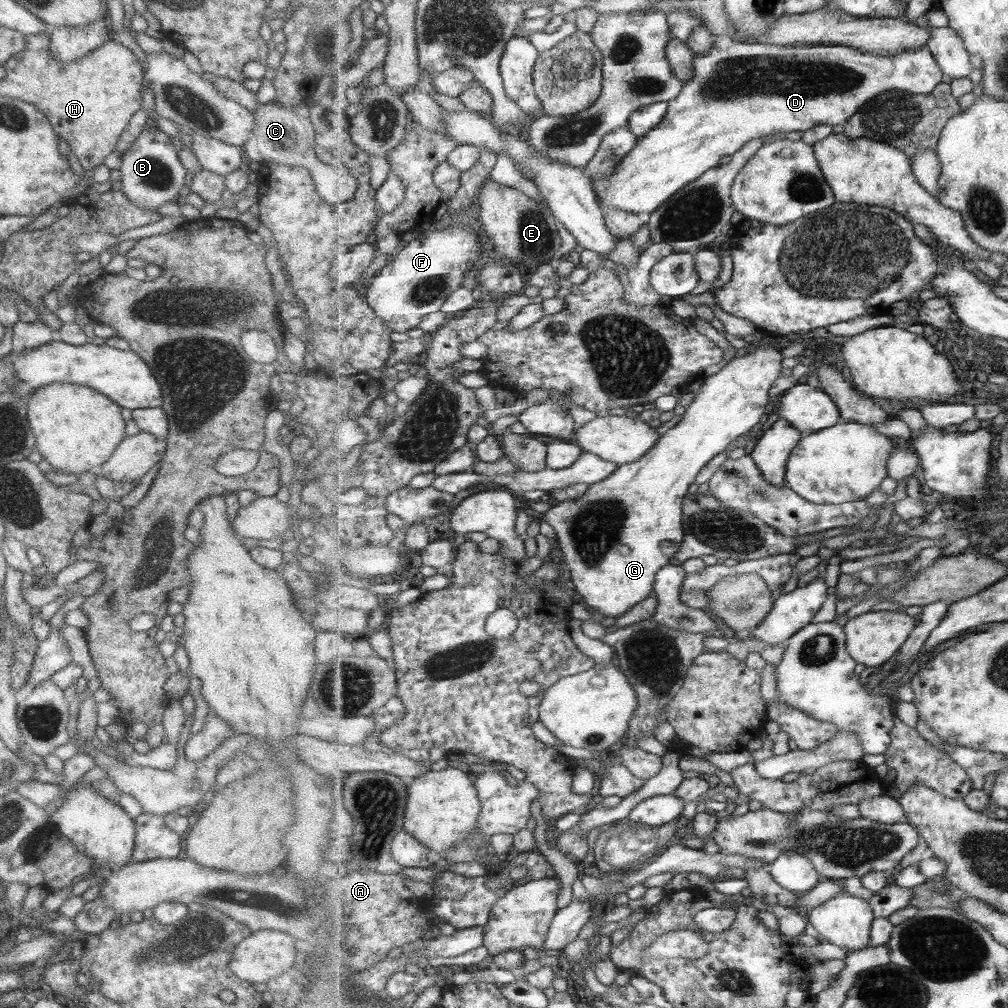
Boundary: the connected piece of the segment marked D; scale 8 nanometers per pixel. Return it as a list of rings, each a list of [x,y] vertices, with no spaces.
[[[716,36],[715,44],[709,52],[696,55],[694,58],[695,78],[684,84],[682,94],[677,98],[670,100],[669,108],[665,118],[650,133],[644,137],[639,137],[635,148],[621,162],[616,164],[616,169],[604,179],[594,181],[594,191],[597,193],[604,210],[616,208],[617,210],[626,210],[633,214],[650,217],[666,200],[669,200],[675,193],[680,191],[685,185],[696,181],[702,177],[707,170],[713,167],[719,167],[723,156],[733,156],[738,150],[742,149],[748,142],[763,137],[768,137],[782,132],[795,132],[800,130],[805,132],[814,126],[828,124],[837,126],[837,124],[846,124],[846,122],[862,108],[871,98],[875,98],[888,90],[907,91],[915,94],[931,94],[935,89],[942,85],[943,72],[934,54],[925,48],[907,51],[895,56],[877,56],[875,54],[863,54],[850,46],[831,46],[830,44],[761,44],[744,43],[731,39],[729,36]]]

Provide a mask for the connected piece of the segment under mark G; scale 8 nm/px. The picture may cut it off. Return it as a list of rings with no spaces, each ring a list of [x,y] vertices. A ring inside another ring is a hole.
[[[772,341],[761,342],[754,344],[752,351],[747,355],[737,357],[727,362],[719,372],[702,377],[700,379],[699,388],[695,393],[695,398],[689,406],[686,406],[683,418],[672,429],[669,429],[661,436],[657,445],[651,449],[645,457],[642,457],[638,462],[621,465],[609,478],[591,485],[589,491],[578,500],[565,501],[561,504],[557,503],[544,513],[543,517],[545,521],[555,530],[559,540],[560,551],[563,553],[563,562],[567,564],[567,568],[570,571],[571,586],[582,596],[588,608],[594,608],[596,612],[602,616],[616,620],[625,613],[630,612],[634,606],[639,605],[640,602],[647,600],[647,598],[653,595],[656,576],[658,576],[659,571],[671,564],[675,555],[679,552],[679,549],[682,548],[684,537],[686,536],[686,529],[683,522],[684,500],[688,496],[691,484],[697,481],[699,473],[707,467],[707,464],[711,462],[715,456],[719,456],[724,450],[729,449],[731,442],[734,442],[739,436],[743,436],[747,433],[753,434],[763,422],[765,412],[767,412],[767,404],[773,400],[772,397],[769,397],[769,390],[775,386],[775,380],[781,376],[781,370],[783,370],[784,367],[781,366],[783,358],[785,358],[784,353],[782,350],[779,350]]]

